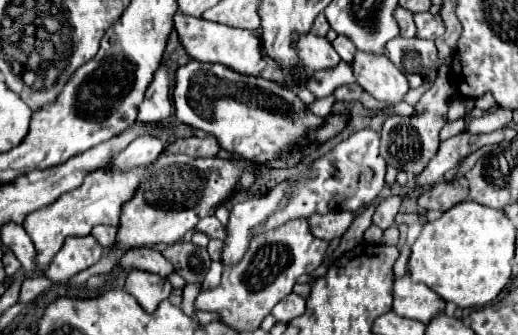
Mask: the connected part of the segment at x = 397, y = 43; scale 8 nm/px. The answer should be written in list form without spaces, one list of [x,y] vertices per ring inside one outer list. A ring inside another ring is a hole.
[[[397,36],[387,42],[387,56],[407,76],[411,88],[419,88],[437,70],[437,48],[431,40]]]

